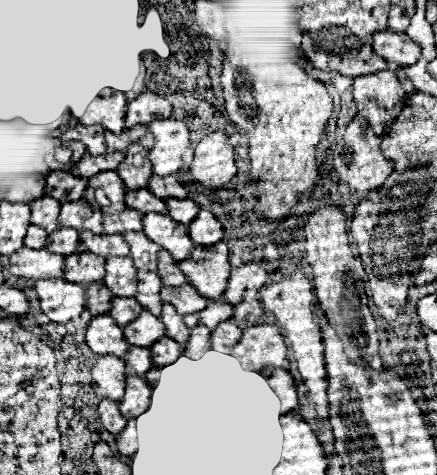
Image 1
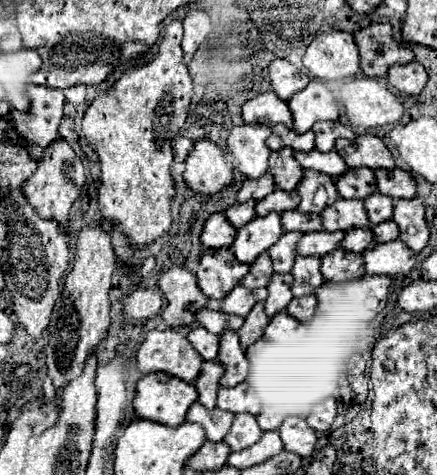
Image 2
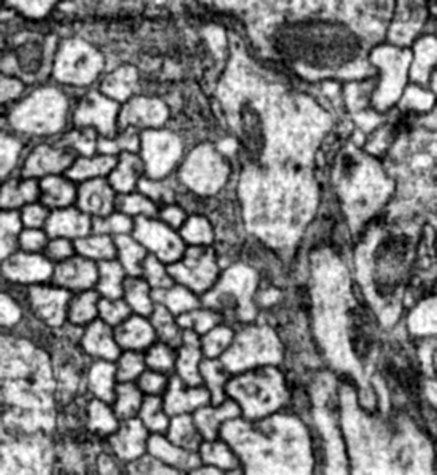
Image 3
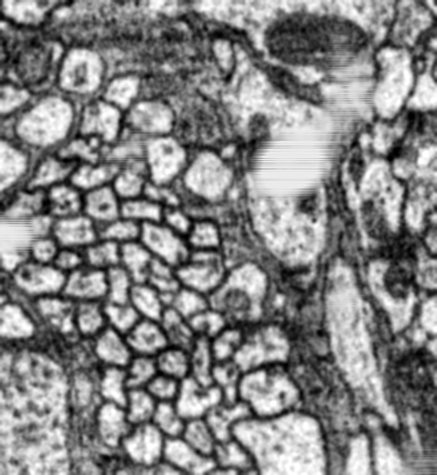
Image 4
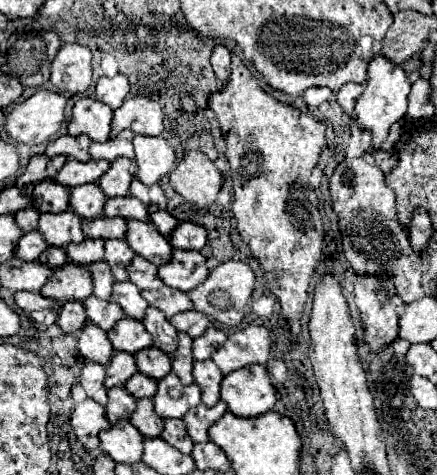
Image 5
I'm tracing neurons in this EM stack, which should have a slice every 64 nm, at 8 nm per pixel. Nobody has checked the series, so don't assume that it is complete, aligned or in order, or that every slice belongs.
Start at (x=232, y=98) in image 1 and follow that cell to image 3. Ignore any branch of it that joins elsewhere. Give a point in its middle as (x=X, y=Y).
(x=279, y=128)

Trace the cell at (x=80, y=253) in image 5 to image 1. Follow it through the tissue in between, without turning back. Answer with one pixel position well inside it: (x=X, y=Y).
(x=104, y=246)

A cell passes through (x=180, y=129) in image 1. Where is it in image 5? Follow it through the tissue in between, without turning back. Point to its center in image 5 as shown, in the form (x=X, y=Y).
(x=156, y=157)

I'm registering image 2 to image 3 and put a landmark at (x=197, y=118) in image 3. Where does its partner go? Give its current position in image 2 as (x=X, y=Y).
(x=216, y=120)

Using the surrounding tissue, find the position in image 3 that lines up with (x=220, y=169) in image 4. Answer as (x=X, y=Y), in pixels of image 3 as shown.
(x=211, y=168)

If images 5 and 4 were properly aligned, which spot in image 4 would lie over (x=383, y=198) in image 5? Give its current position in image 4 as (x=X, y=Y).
(x=393, y=193)

